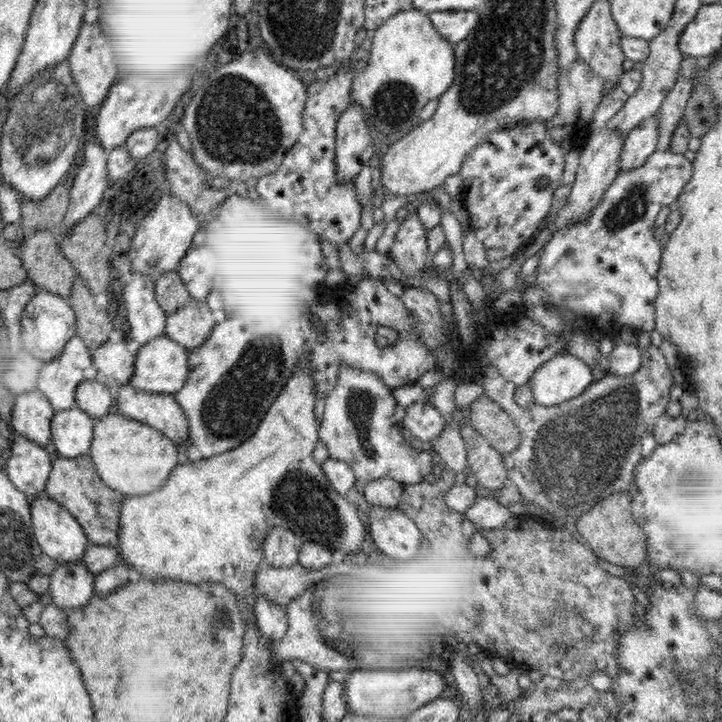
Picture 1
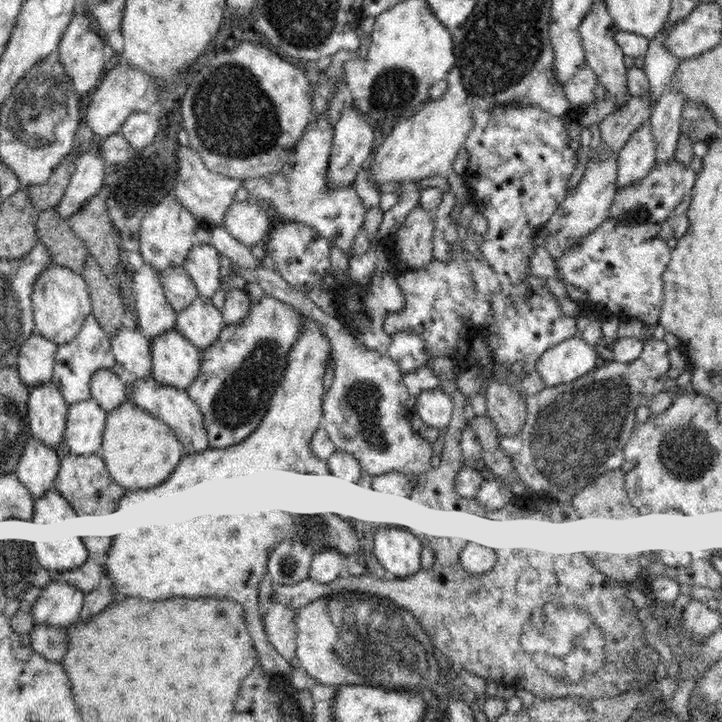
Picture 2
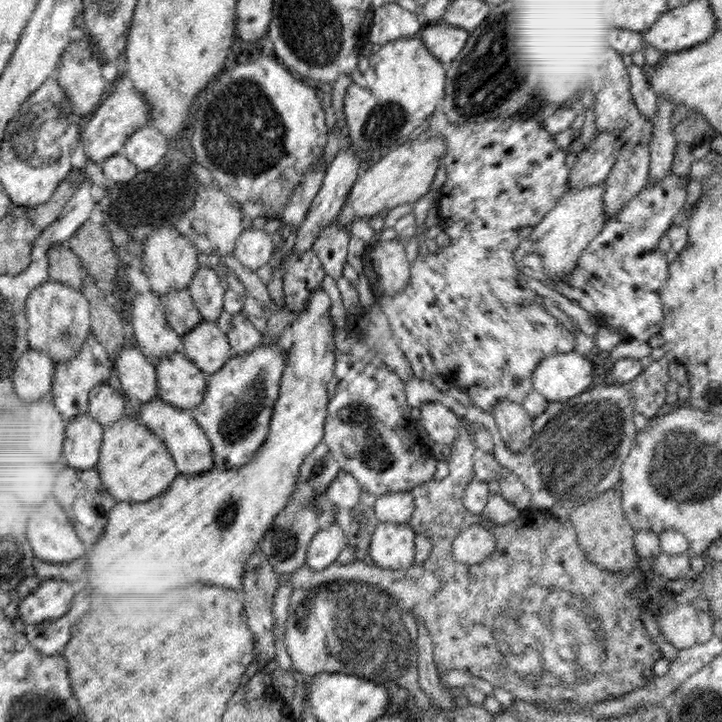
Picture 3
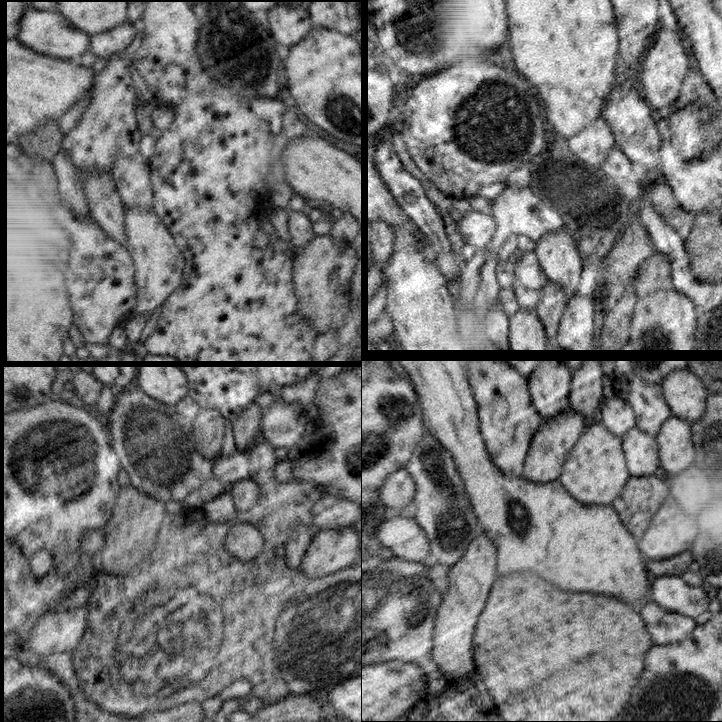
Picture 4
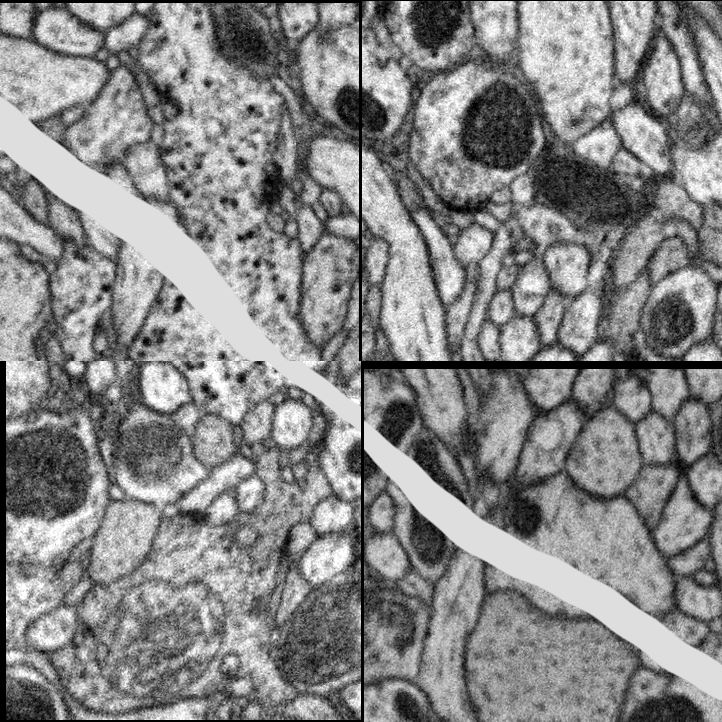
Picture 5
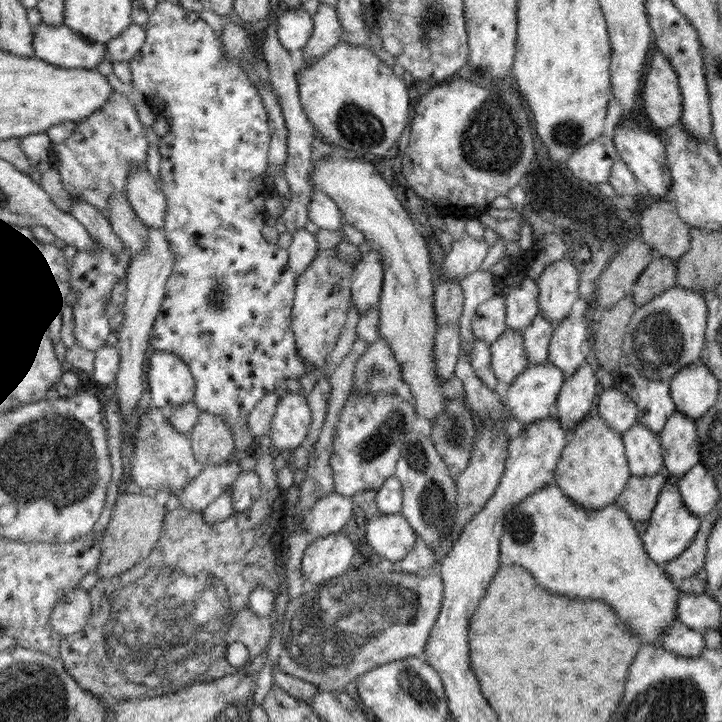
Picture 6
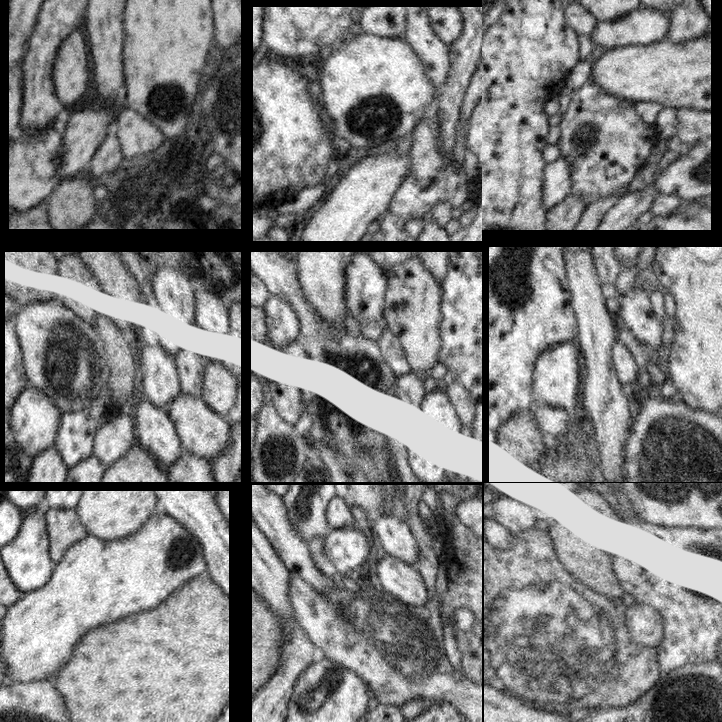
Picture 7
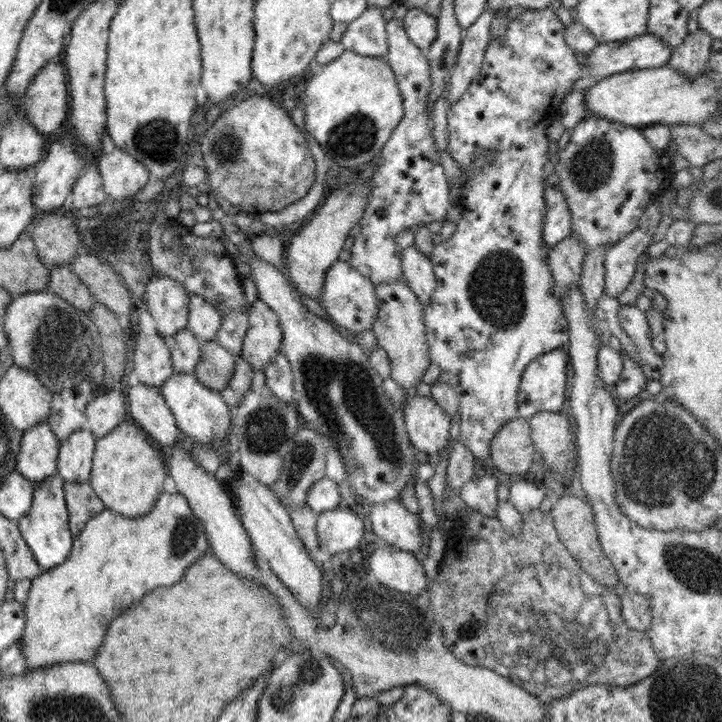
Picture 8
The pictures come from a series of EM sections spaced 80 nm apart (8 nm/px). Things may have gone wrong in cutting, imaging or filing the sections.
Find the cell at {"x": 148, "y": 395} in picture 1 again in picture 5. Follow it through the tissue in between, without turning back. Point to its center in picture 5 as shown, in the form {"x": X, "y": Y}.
{"x": 550, "y": 435}

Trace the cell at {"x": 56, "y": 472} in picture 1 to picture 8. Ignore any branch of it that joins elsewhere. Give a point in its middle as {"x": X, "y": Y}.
{"x": 81, "y": 501}

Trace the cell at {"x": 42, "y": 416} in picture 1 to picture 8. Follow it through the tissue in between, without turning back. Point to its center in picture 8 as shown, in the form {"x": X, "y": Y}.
{"x": 38, "y": 460}

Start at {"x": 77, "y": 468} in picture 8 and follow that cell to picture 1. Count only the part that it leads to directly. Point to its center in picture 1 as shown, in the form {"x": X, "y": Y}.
{"x": 72, "y": 428}

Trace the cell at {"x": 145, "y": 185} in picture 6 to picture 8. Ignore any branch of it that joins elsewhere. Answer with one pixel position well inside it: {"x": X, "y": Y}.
{"x": 557, "y": 223}

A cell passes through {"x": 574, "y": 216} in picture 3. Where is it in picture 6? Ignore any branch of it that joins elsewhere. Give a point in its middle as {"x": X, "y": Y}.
{"x": 145, "y": 278}

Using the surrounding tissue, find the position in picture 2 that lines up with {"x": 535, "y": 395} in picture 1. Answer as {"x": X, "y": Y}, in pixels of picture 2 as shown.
{"x": 543, "y": 376}

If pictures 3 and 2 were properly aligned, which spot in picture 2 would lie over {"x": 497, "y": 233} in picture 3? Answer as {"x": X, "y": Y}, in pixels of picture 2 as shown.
{"x": 522, "y": 217}

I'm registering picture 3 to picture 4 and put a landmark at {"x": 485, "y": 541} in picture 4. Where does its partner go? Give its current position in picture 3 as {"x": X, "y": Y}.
{"x": 249, "y": 545}

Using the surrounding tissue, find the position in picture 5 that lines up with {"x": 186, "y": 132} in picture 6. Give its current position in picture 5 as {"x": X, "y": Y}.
{"x": 196, "y": 118}

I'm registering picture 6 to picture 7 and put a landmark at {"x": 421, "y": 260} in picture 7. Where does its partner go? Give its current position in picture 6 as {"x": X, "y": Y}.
{"x": 315, "y": 269}

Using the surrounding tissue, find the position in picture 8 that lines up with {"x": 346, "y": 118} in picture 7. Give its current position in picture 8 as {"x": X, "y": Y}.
{"x": 332, "y": 135}

